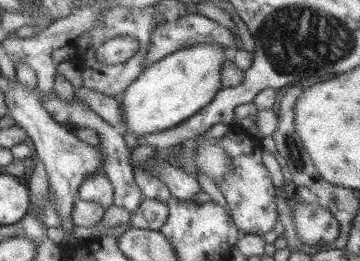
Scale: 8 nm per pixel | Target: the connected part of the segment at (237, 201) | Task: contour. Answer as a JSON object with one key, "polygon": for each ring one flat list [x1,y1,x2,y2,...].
{"polygon":[[234,124,229,131,217,139,217,144,225,148,229,154,229,173,225,173,224,181,219,185,231,209,231,217,241,233,265,235,274,229,276,224,276,191,273,186,271,174,265,168,261,159,264,148,262,139,250,135,243,127]]}

